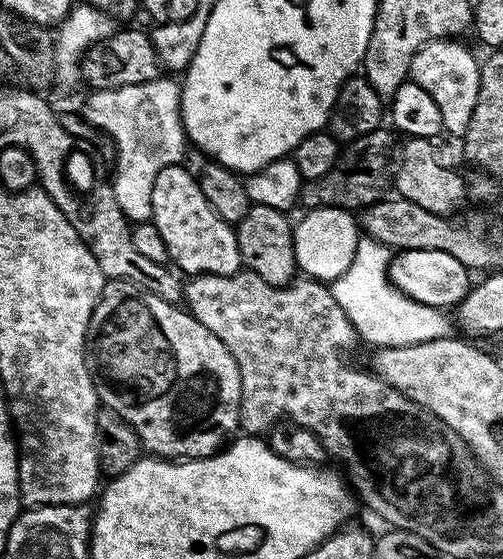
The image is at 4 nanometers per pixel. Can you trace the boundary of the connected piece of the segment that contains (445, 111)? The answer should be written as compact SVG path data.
M442 38L424 44L411 58L408 75L408 79L412 83L423 86L423 90L427 90L427 94L431 94L431 98L435 98L435 106L439 106L442 129L446 133L450 132L451 135L457 136L457 138L464 137L467 126L471 126L475 98L479 98L479 74L481 73L478 57L473 57L461 43L462 41L457 38Z

